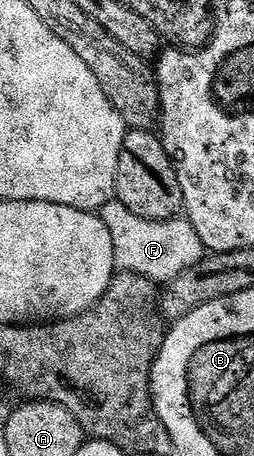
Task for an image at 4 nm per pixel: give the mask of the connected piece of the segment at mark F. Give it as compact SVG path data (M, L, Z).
M113 199L100 210L100 216L106 223L107 230L114 242L115 263L117 270L126 275L146 278L156 285L166 285L186 269L198 264L204 257L204 248L191 221L184 217L173 218L169 221L154 221L138 216L128 210L126 205Z

